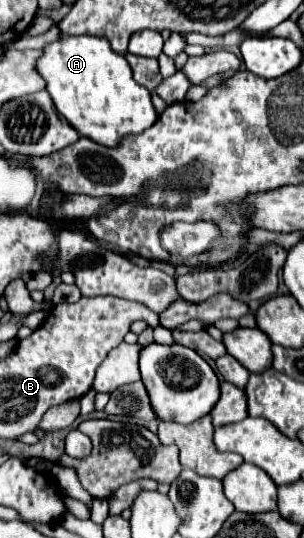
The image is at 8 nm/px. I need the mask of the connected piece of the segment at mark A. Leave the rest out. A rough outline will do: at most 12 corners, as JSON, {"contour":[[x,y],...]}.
{"contour":[[63,33],[37,71],[81,137],[117,147],[159,119],[105,37]]}

